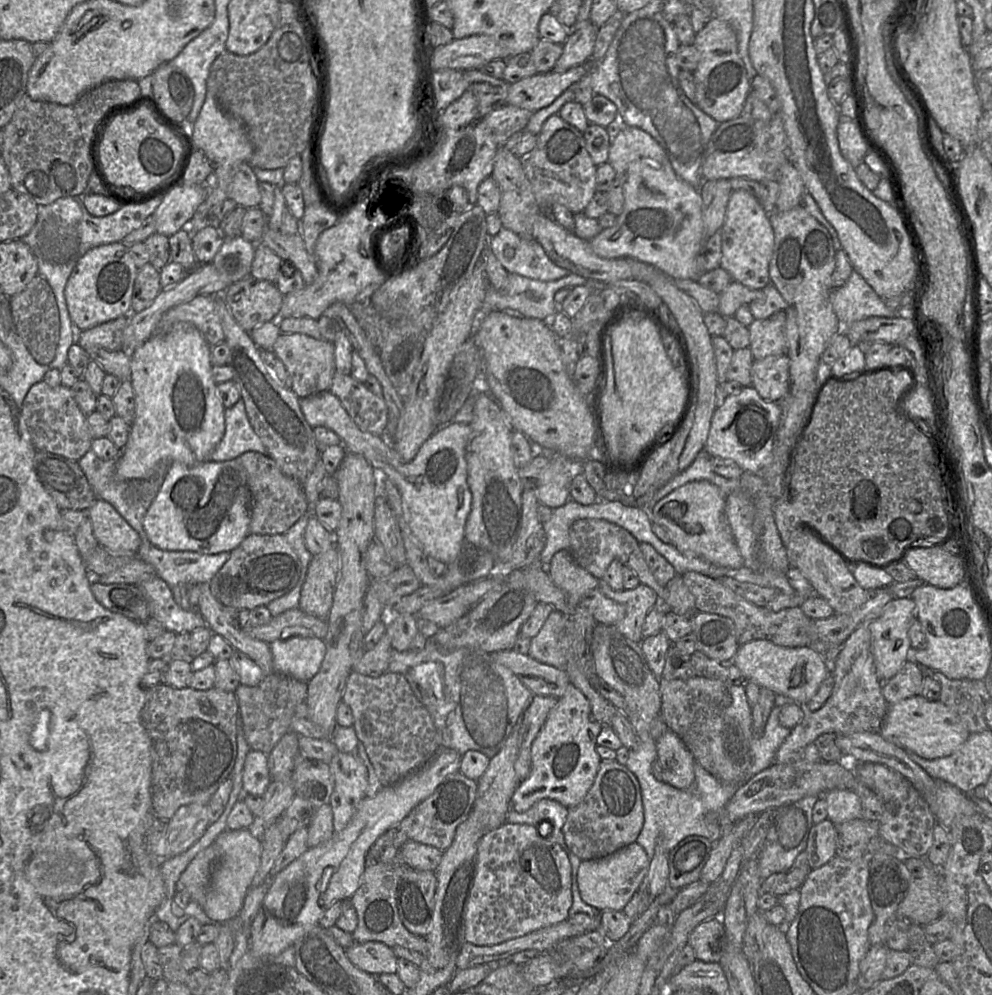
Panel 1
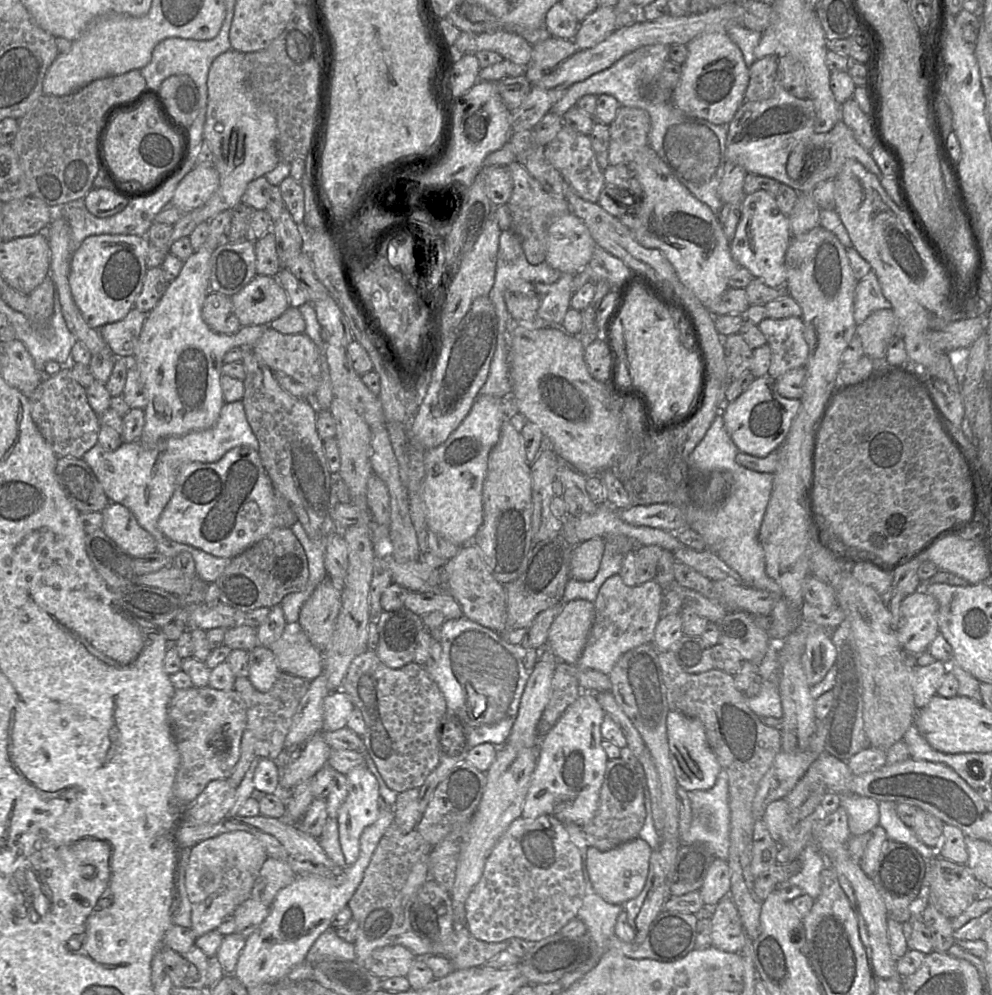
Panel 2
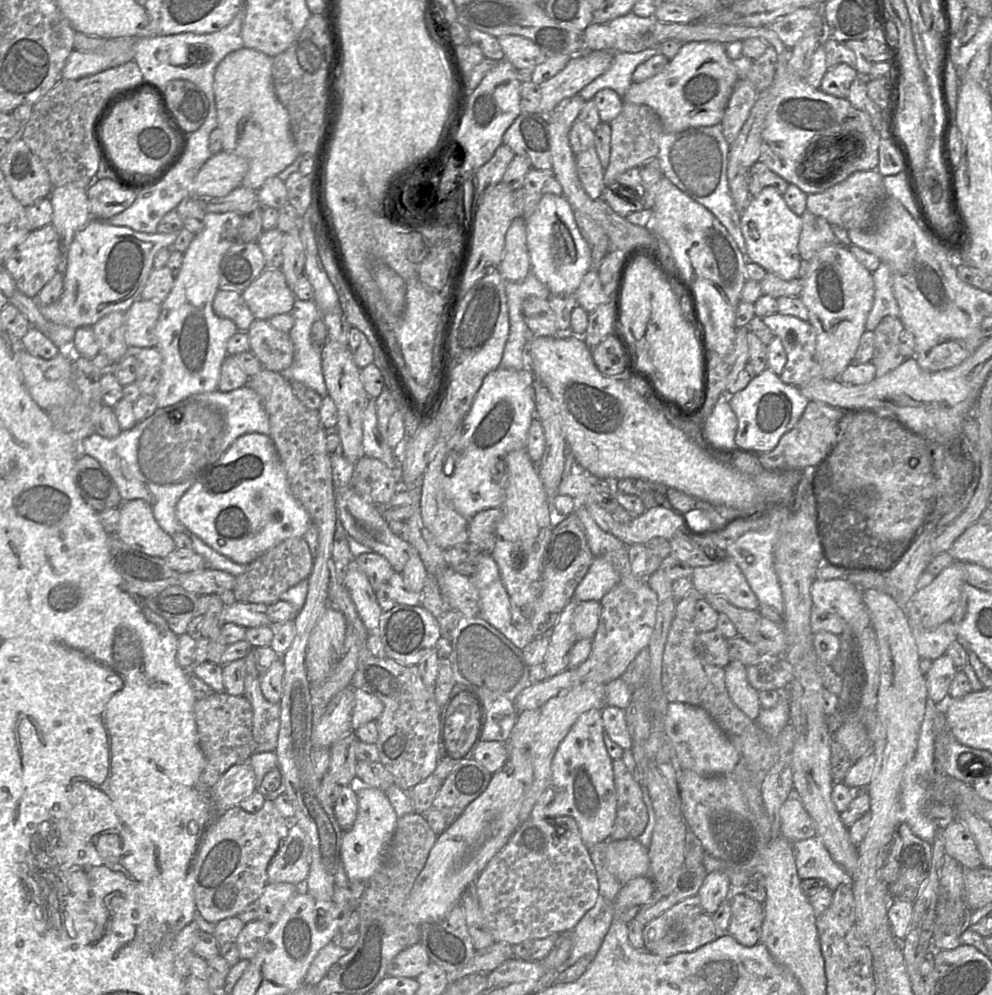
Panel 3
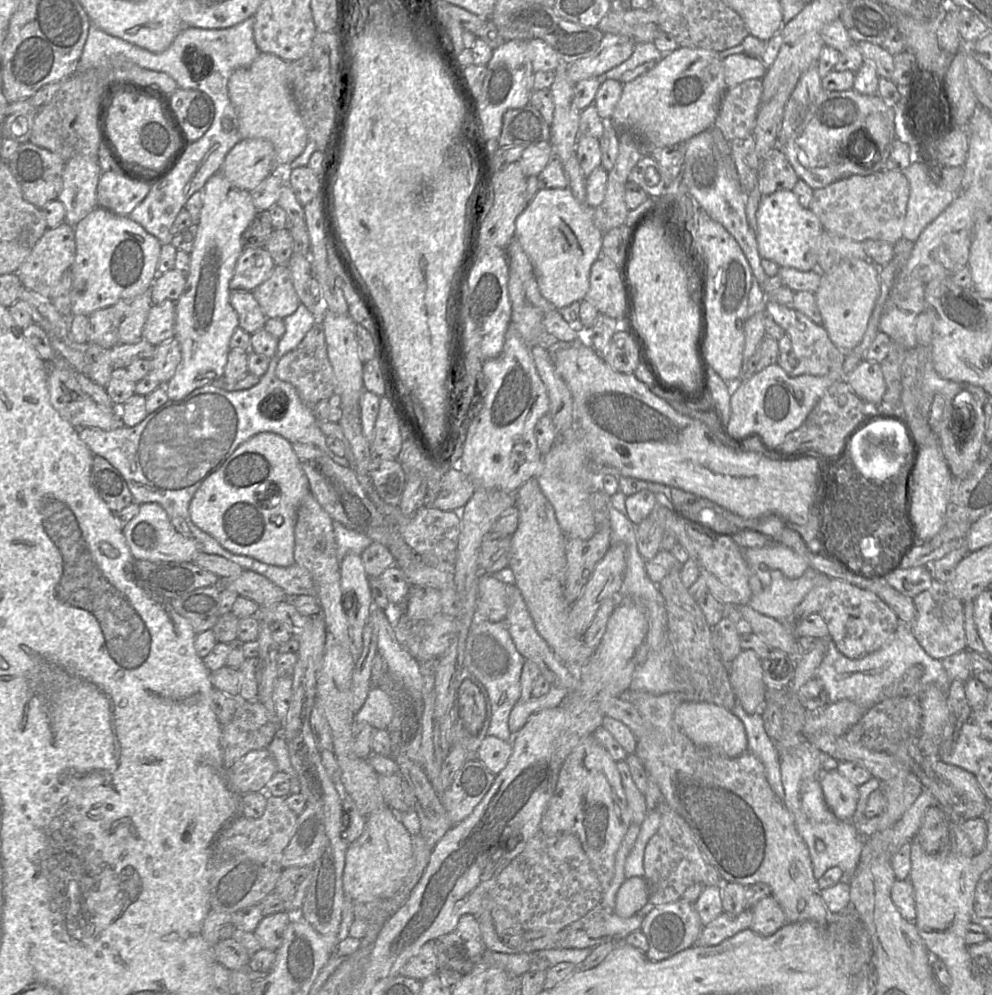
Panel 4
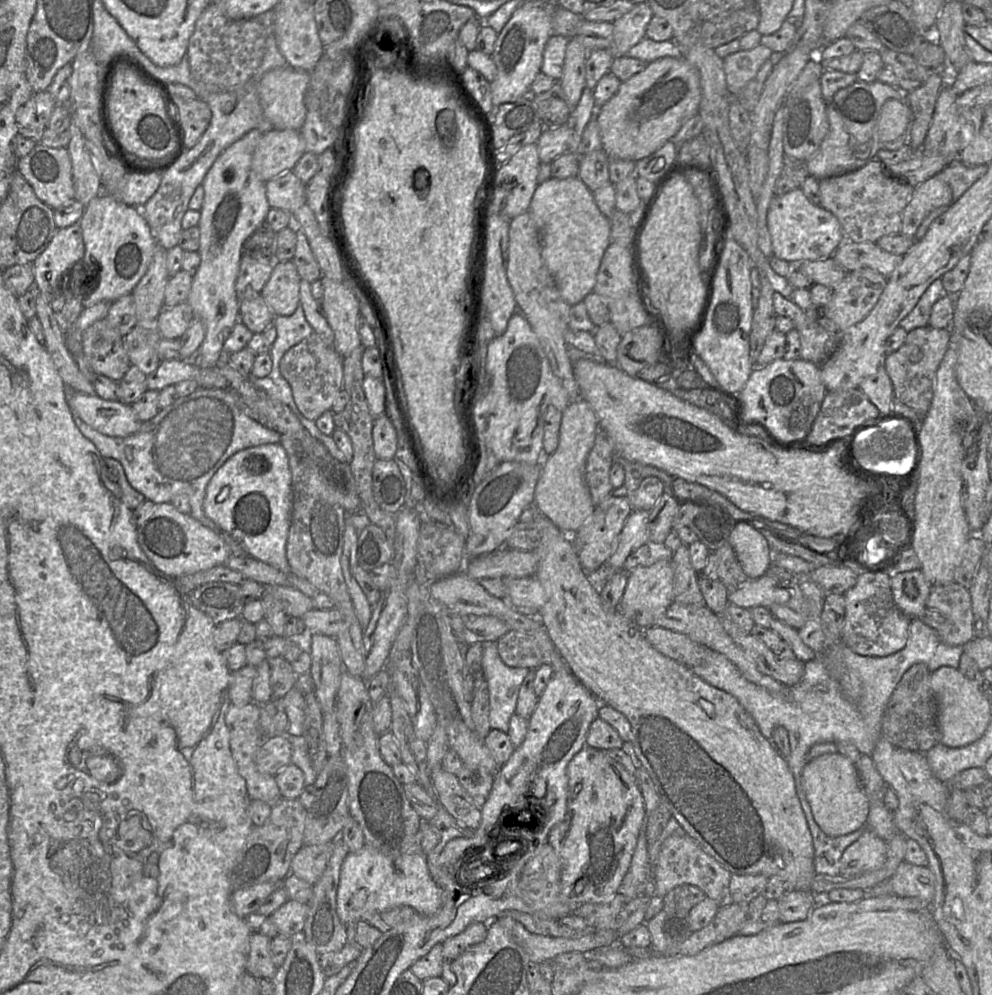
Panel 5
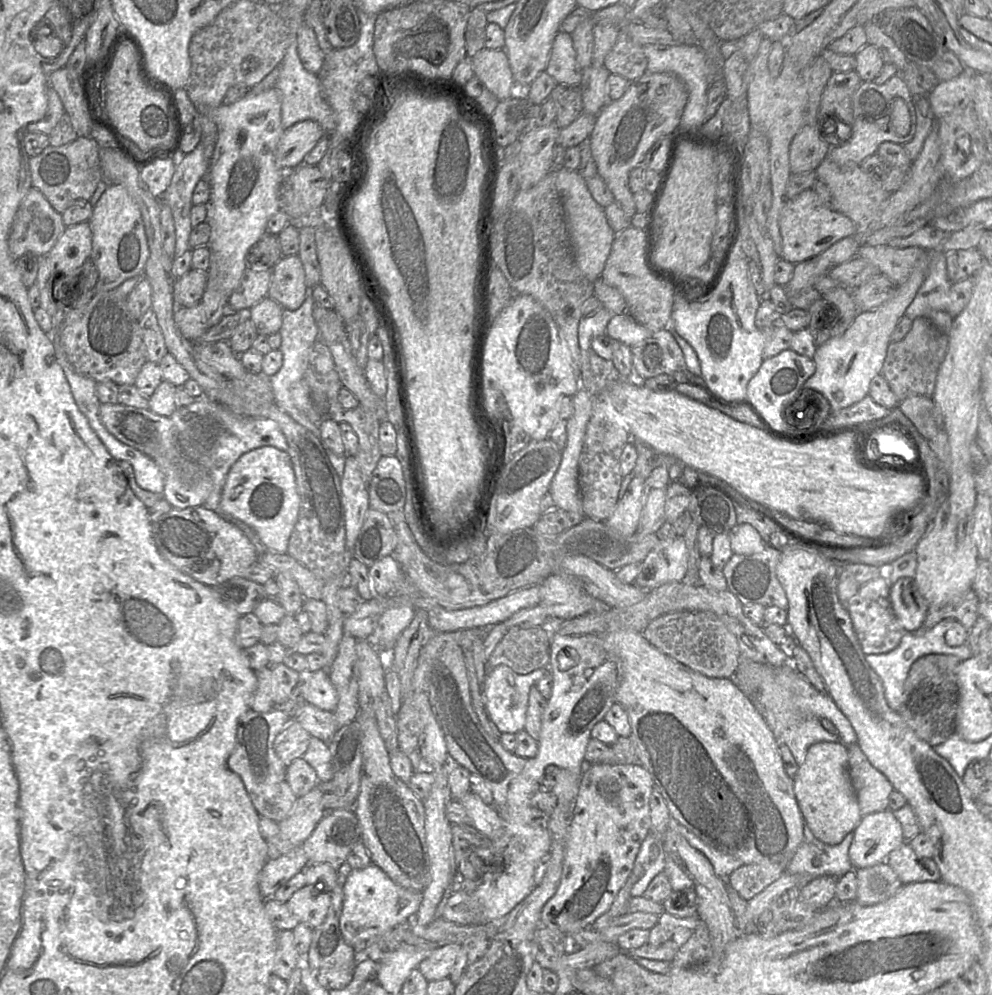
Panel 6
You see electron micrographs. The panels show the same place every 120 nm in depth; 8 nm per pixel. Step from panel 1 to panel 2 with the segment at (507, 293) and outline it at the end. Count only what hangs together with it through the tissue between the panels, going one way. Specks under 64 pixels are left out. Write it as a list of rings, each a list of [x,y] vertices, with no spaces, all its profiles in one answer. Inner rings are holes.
[[[562,274],[553,284],[532,283],[540,298],[538,316],[548,322],[561,324],[570,308],[574,275]]]

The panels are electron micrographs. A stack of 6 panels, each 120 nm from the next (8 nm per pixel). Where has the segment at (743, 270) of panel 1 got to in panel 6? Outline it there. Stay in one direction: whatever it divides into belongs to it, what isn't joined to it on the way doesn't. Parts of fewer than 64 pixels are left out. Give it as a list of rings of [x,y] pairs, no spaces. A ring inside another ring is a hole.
[[[806,189],[796,197],[787,200],[780,212],[779,227],[782,236],[780,258],[792,264],[808,260],[838,240],[853,236],[856,232],[855,223],[834,207],[825,206],[813,189]]]

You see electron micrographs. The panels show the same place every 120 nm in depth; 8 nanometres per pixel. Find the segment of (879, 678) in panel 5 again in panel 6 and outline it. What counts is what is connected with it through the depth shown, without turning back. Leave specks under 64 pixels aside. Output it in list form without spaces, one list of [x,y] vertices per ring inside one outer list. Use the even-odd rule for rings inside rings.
[[[945,618],[931,629],[926,630],[921,635],[917,634],[915,631],[906,632],[902,637],[900,644],[894,650],[883,654],[865,655],[867,662],[879,676],[882,682],[885,699],[891,709],[897,711],[901,705],[905,679],[908,675],[911,665],[918,658],[929,654],[945,654],[953,655],[960,661],[965,661],[972,656],[968,645],[968,639],[965,644],[958,646],[950,646],[946,643],[945,634],[947,630],[951,628],[951,623],[953,621],[956,620]],[[740,657],[739,665],[734,675],[729,678],[735,685],[748,697],[754,704],[759,713],[764,718],[766,724],[770,728],[773,736],[778,744],[784,743],[787,739],[787,731],[792,727],[797,727],[803,720],[809,718],[828,719],[836,726],[839,731],[839,736],[843,739],[841,743],[850,745],[858,743],[856,732],[851,725],[849,719],[840,710],[834,700],[828,693],[821,692],[816,689],[808,679],[793,666],[791,661],[779,667],[770,666],[763,663],[758,663],[747,658]],[[804,823],[803,842],[791,859],[787,871],[800,878],[808,876],[811,881],[823,875],[841,878],[853,869],[849,859],[853,838],[854,832],[851,831],[840,843],[827,844],[818,839]]]

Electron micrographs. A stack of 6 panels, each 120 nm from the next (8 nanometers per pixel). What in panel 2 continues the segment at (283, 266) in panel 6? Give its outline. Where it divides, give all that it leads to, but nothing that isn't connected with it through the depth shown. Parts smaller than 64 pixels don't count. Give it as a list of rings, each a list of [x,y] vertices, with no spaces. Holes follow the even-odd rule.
[[[257,275],[230,298],[242,327],[268,326],[291,306],[277,278],[265,275]]]

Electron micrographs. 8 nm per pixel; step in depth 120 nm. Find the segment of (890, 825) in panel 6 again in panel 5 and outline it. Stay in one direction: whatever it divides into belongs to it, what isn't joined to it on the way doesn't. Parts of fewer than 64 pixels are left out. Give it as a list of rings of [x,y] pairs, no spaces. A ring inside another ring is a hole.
[[[864,827],[861,836],[844,851],[839,876],[856,876],[879,869],[886,859],[886,840]]]

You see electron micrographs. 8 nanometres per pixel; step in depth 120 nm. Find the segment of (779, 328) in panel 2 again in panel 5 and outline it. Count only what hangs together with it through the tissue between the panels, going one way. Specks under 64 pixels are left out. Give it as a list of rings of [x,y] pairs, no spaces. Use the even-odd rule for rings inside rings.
[[[780,293],[773,294],[773,310],[776,315],[791,319],[800,336],[799,358],[822,365],[836,350],[841,333],[825,331],[816,321],[812,321],[790,299]]]

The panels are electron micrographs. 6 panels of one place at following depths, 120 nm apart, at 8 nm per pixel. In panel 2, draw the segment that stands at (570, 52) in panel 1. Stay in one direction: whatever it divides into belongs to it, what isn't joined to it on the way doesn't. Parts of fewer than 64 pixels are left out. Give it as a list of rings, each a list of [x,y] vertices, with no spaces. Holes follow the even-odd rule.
[[[599,5],[578,26],[573,38],[577,51],[604,41],[615,30],[615,20],[614,7]]]

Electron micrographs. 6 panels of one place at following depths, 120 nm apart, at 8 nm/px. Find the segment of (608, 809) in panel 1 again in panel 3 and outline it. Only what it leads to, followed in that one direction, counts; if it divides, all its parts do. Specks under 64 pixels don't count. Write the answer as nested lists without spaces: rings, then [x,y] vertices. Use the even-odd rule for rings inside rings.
[[[621,758],[612,761],[612,768],[617,808],[609,841],[637,839],[648,823],[648,810],[641,785],[633,778]]]

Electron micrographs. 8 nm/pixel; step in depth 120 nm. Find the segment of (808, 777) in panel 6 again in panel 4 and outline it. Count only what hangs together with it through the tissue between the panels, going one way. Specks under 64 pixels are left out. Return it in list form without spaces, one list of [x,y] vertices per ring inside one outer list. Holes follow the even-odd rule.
[[[837,769],[824,770],[820,777],[825,803],[839,821],[851,821],[858,801],[858,787]]]

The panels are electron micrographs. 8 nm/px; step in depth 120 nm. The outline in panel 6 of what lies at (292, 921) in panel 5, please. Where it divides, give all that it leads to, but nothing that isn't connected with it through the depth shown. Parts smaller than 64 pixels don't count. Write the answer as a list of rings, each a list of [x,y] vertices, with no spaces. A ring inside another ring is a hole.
[[[306,885],[296,891],[286,904],[300,923],[314,928],[321,925],[327,915],[331,892],[319,891],[317,886]]]

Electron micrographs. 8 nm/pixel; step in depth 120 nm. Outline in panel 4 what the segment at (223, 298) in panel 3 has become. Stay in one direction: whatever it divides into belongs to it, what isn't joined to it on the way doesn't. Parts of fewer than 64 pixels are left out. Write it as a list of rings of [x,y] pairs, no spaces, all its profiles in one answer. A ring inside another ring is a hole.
[[[231,291],[230,303],[238,315],[239,327],[249,334],[262,329],[268,319],[252,292]]]

